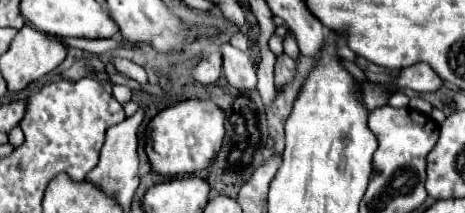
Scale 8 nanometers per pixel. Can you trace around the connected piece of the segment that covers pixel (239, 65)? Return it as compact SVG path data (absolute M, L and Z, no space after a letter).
M230 44L222 46L224 56L224 76L230 86L240 90L254 90L256 88L256 68L246 52L232 48Z

